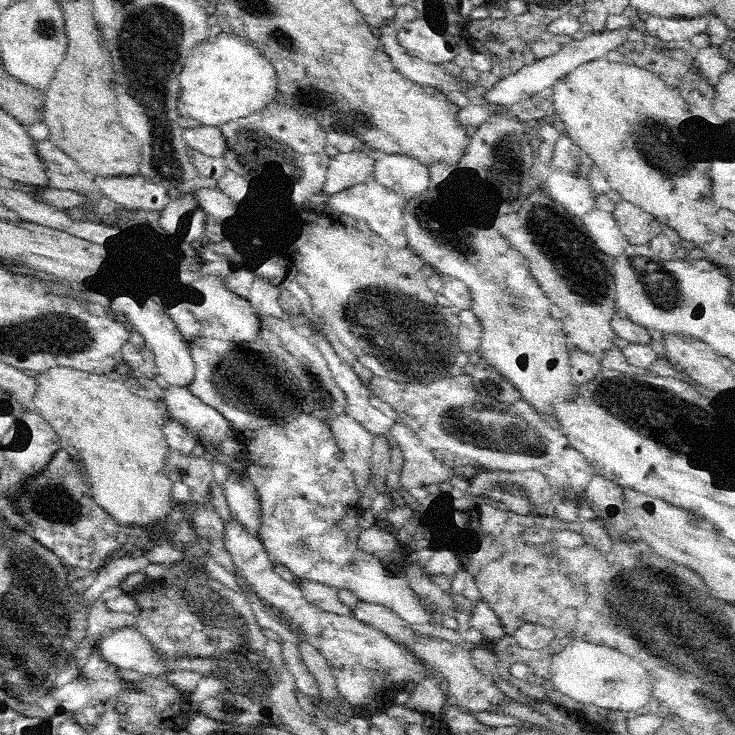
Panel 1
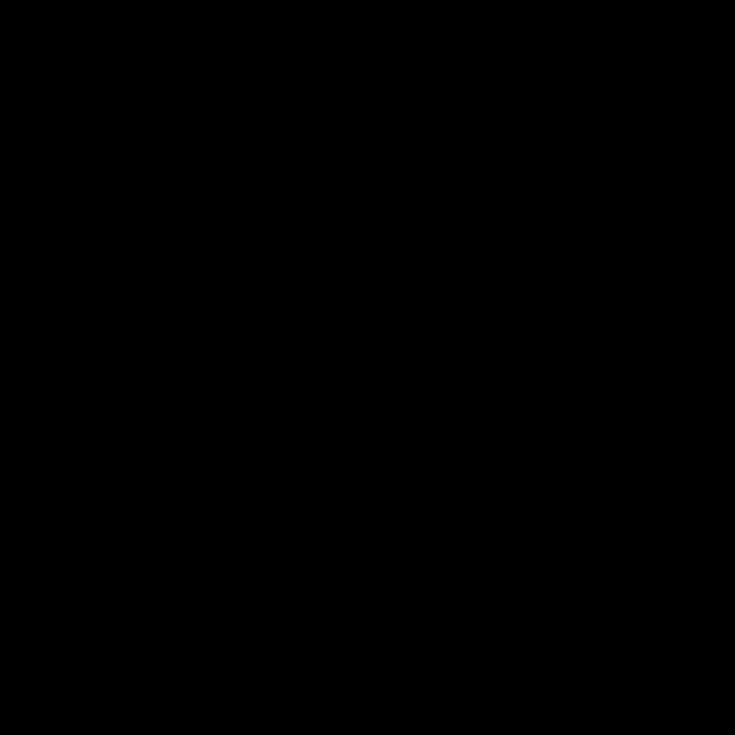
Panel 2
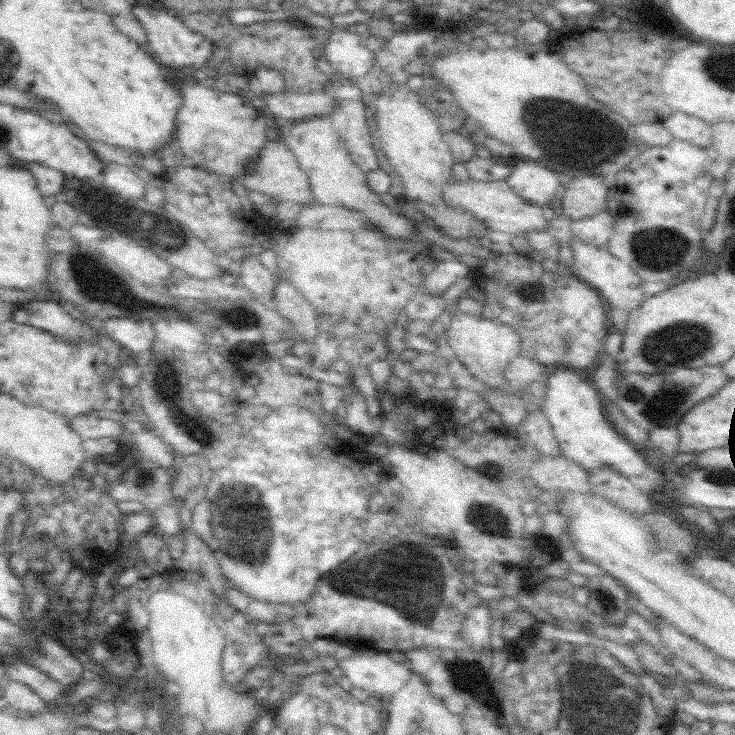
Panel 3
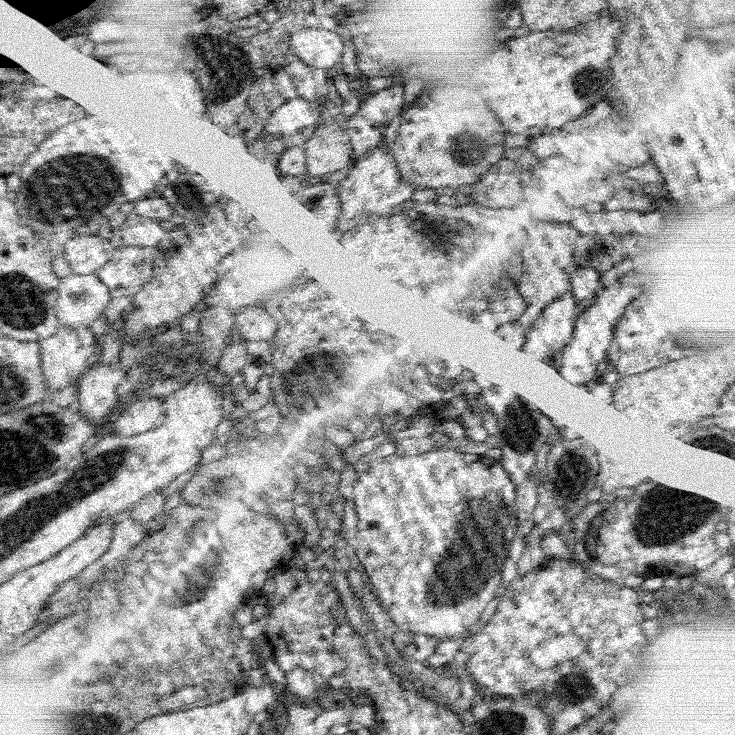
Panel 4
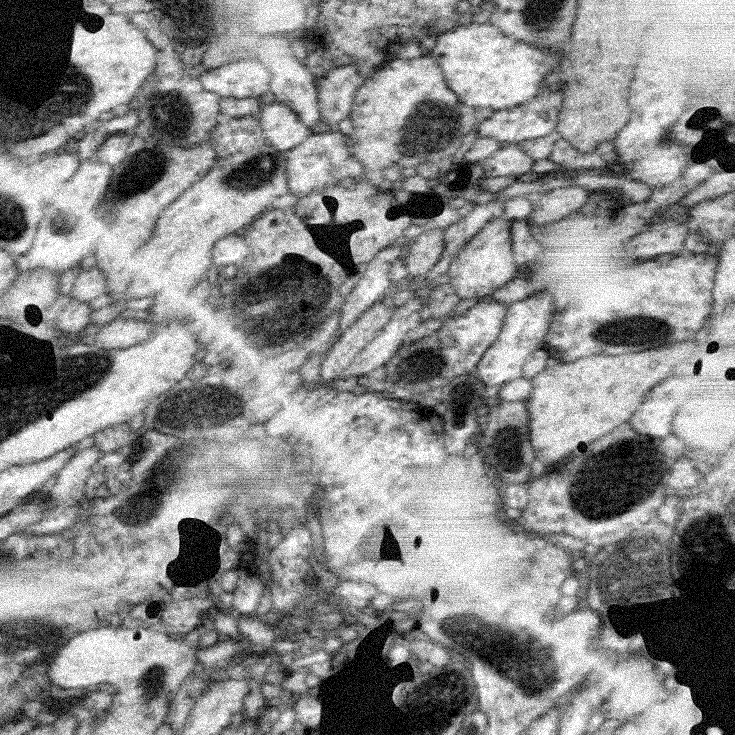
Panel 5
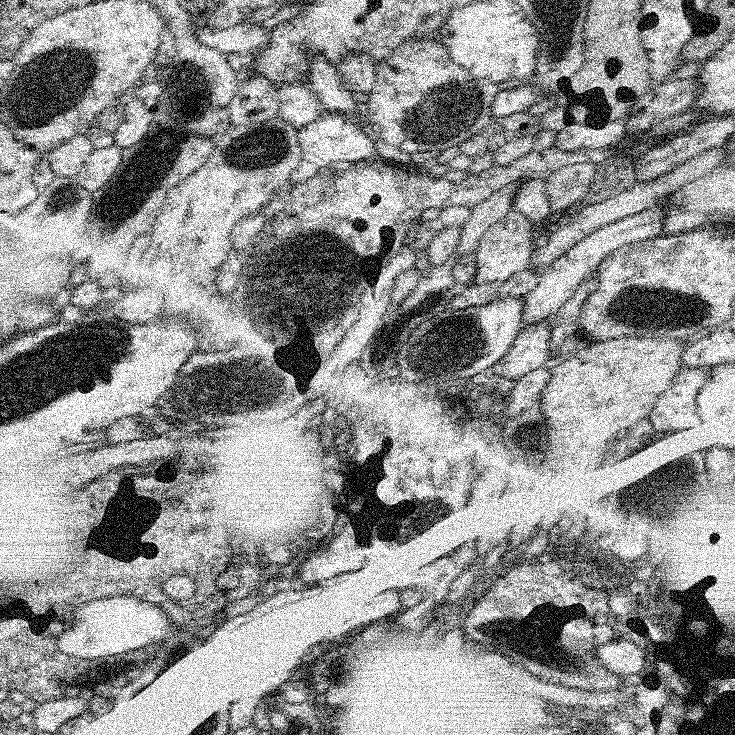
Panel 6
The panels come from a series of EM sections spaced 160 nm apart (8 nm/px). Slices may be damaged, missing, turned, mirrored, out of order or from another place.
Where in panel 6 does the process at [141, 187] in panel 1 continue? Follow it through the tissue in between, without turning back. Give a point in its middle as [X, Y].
[575, 135]

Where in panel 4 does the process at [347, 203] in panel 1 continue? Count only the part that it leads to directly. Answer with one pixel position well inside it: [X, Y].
[375, 186]

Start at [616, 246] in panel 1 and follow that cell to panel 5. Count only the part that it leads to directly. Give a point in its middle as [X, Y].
[86, 191]

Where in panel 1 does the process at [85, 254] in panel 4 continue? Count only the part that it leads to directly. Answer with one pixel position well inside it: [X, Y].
[639, 228]

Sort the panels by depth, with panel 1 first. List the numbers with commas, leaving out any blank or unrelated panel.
1, 6, 5, 4, 3

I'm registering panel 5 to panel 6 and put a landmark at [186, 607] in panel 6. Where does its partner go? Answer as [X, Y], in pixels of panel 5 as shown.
[157, 637]

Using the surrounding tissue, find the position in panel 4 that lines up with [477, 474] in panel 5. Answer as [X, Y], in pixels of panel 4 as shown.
[537, 525]

